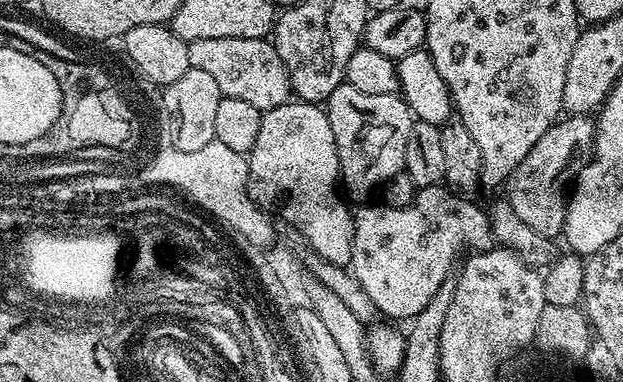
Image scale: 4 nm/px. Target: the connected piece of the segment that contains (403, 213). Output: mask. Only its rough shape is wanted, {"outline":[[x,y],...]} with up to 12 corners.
{"outline":[[449,186],[353,212],[349,270],[373,310],[414,318],[490,215]]}

